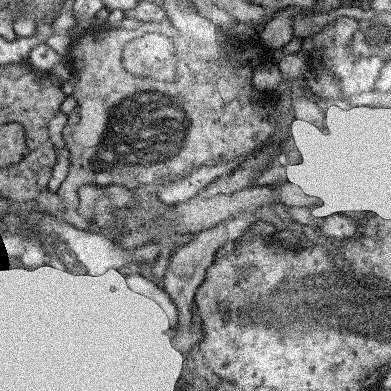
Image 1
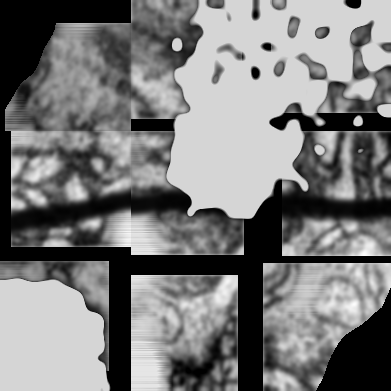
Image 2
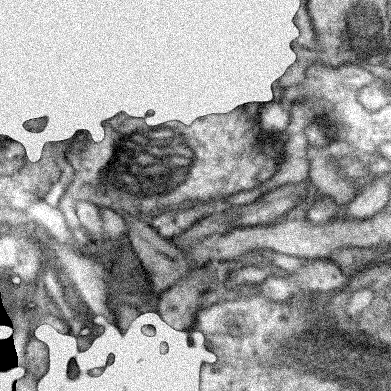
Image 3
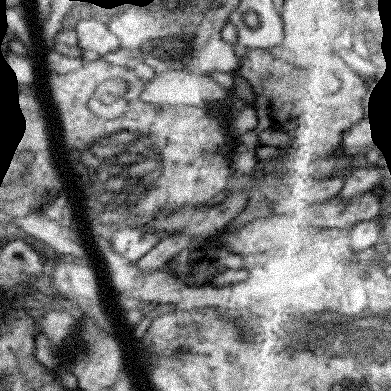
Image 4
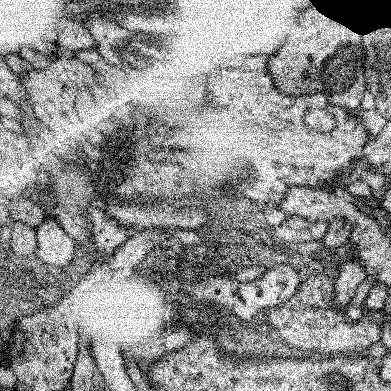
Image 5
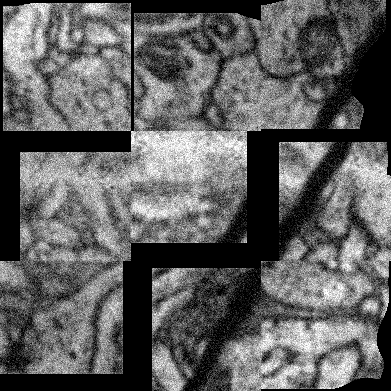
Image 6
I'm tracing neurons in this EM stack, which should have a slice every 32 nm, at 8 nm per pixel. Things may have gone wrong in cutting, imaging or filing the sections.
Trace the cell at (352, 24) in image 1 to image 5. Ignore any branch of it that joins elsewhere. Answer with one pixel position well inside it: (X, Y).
(279, 151)

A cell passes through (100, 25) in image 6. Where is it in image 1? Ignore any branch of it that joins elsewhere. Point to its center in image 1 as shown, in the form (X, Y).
(113, 0)

